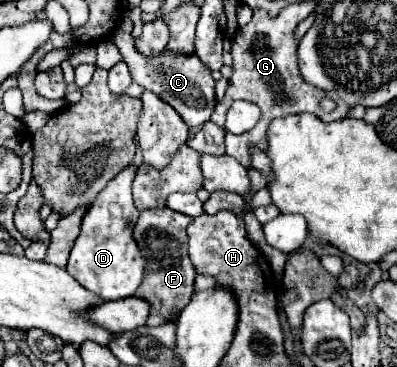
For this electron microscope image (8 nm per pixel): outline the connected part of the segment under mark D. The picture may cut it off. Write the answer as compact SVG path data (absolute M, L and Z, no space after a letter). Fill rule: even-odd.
M128 166L124 172L114 176L104 192L94 200L90 210L82 220L82 232L74 242L66 270L90 292L98 294L104 300L120 300L134 296L142 284L144 270L148 266L140 248L132 238L134 224L138 220L138 210L132 202L132 180L134 168Z

